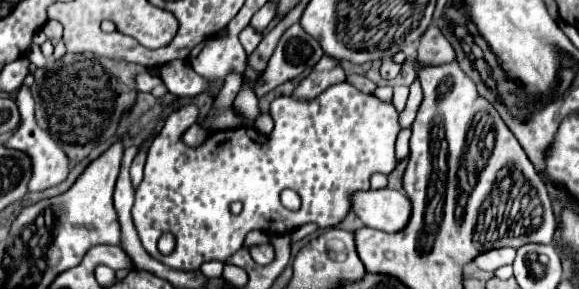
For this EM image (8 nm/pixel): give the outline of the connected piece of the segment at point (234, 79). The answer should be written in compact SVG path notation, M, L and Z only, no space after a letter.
M230 73L226 78L225 85L214 101L213 106L215 106L216 109L230 107L241 88L242 81L243 77L241 75Z

